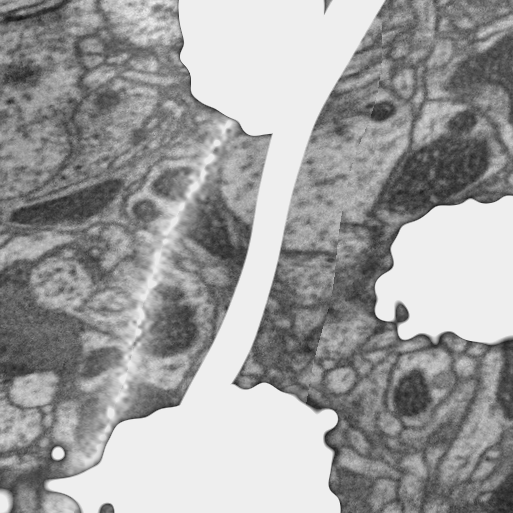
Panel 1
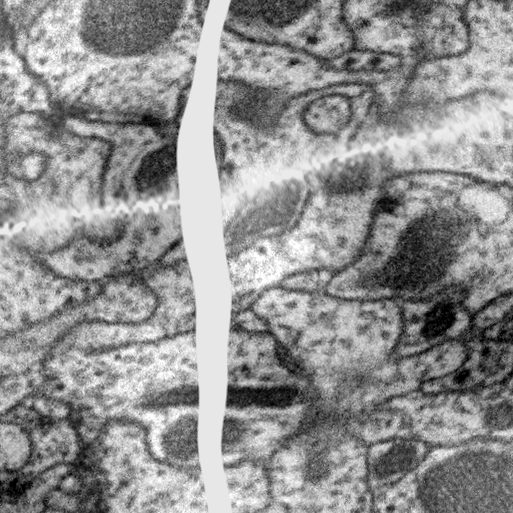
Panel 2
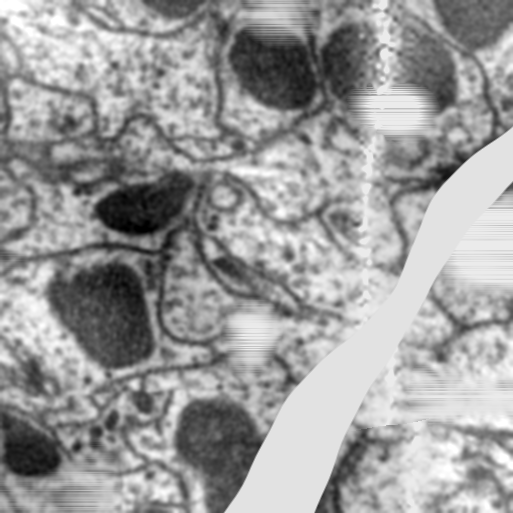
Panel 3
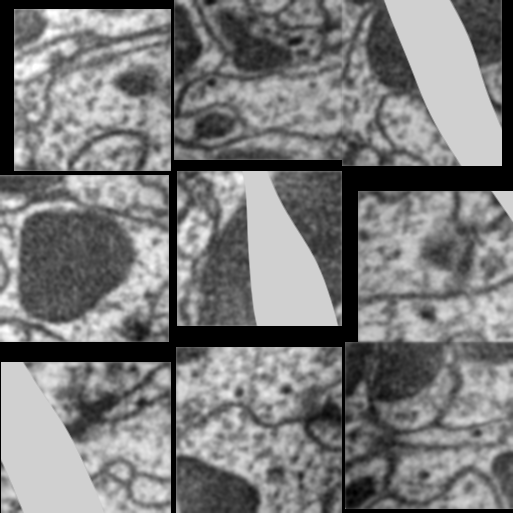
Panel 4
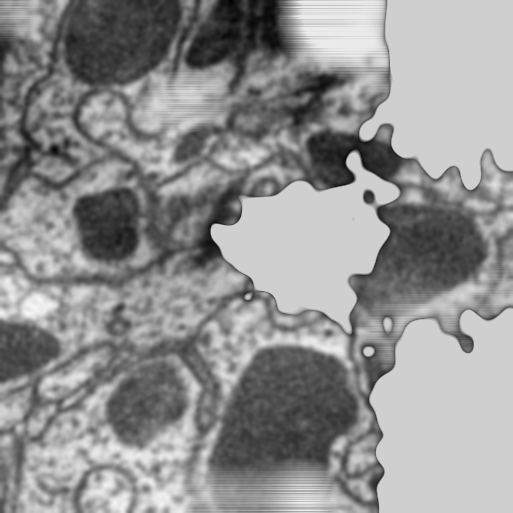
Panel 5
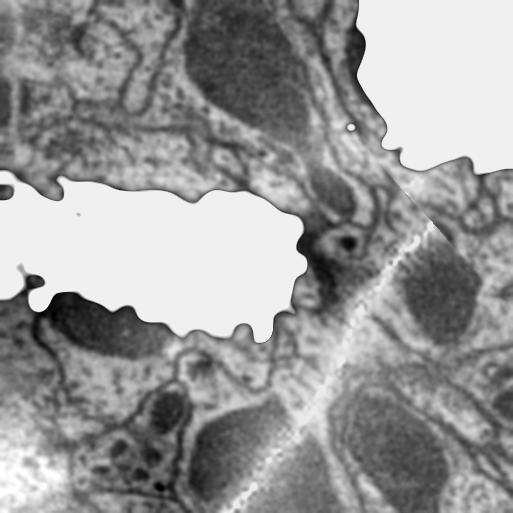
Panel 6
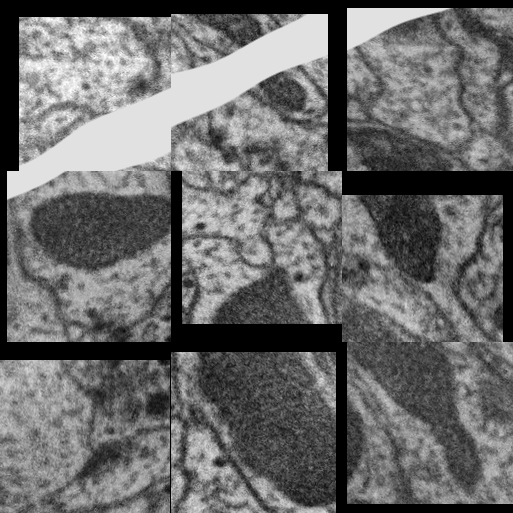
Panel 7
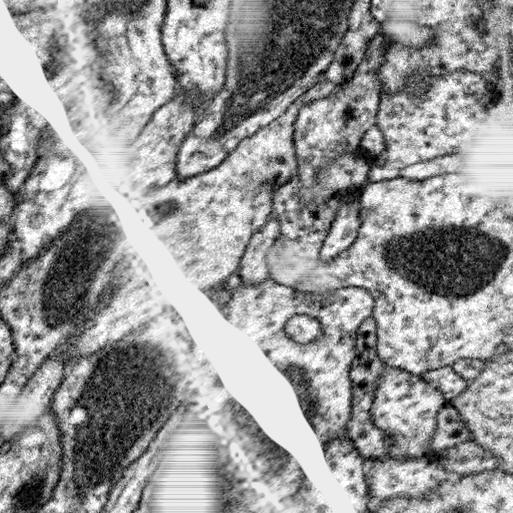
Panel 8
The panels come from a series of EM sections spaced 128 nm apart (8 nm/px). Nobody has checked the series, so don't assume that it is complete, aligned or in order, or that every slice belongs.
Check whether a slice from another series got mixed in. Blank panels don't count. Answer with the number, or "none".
1

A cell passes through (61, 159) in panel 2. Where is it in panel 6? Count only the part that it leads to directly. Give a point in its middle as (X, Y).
(446, 300)

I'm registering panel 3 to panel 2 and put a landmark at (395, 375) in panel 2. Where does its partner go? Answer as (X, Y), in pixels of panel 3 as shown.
(179, 441)

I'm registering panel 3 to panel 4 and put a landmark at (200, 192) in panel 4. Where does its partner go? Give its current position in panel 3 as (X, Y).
(367, 457)

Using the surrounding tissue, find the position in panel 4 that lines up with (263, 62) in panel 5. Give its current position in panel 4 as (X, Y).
(450, 394)

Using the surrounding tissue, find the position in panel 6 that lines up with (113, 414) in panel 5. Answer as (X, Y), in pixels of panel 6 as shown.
(440, 470)

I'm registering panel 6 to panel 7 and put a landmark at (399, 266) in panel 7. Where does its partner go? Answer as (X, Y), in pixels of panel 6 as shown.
(425, 350)

